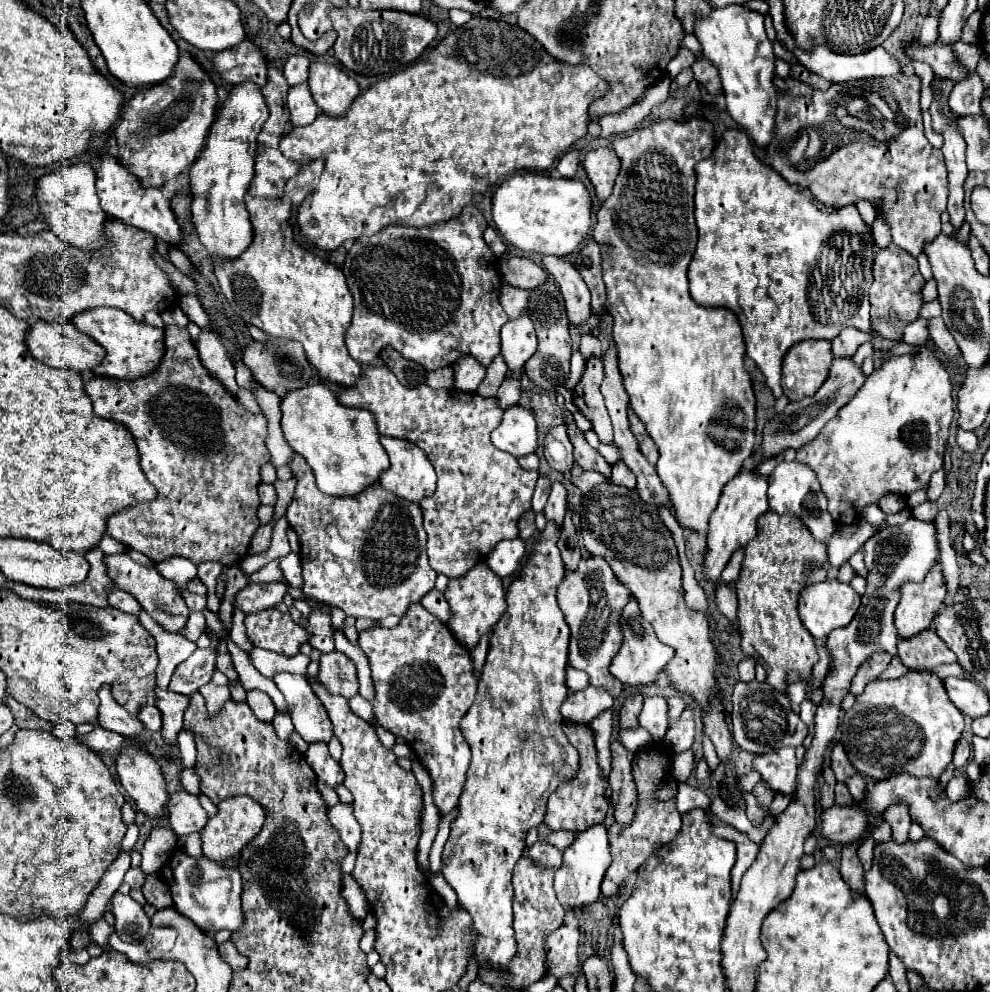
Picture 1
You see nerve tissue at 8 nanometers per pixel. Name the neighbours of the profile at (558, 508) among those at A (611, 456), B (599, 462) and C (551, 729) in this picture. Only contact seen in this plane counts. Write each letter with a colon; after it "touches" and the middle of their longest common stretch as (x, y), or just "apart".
A: apart
B: apart
C: touches (554, 525)

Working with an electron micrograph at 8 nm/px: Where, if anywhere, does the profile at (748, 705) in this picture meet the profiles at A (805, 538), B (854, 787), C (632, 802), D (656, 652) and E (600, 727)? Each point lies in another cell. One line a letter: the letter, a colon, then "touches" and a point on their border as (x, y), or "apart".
A: touches (774, 688)
B: apart
C: apart
D: apart
E: apart

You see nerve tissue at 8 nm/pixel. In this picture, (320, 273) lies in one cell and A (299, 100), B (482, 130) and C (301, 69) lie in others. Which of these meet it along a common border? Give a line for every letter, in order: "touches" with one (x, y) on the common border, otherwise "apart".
A: touches (286, 106)
B: touches (285, 155)
C: touches (285, 78)

